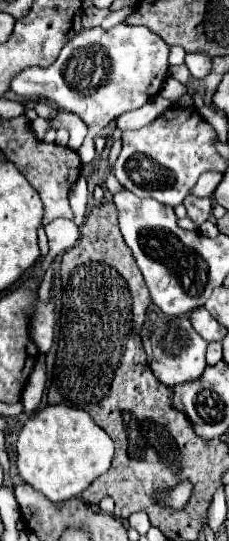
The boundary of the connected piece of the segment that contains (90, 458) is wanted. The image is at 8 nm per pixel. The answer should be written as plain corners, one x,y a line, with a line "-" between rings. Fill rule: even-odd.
48,405
32,415
18,437
18,473
22,481
32,485
52,503
80,497
90,483
110,469
114,455
114,441
102,431
86,411

